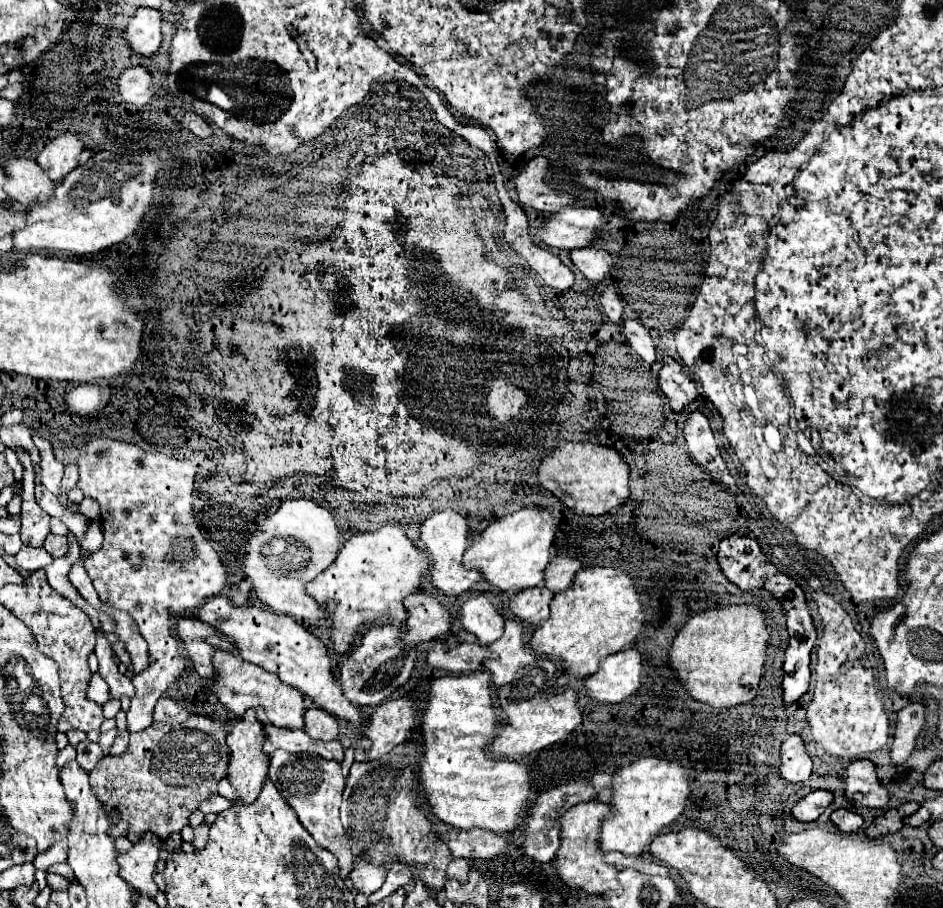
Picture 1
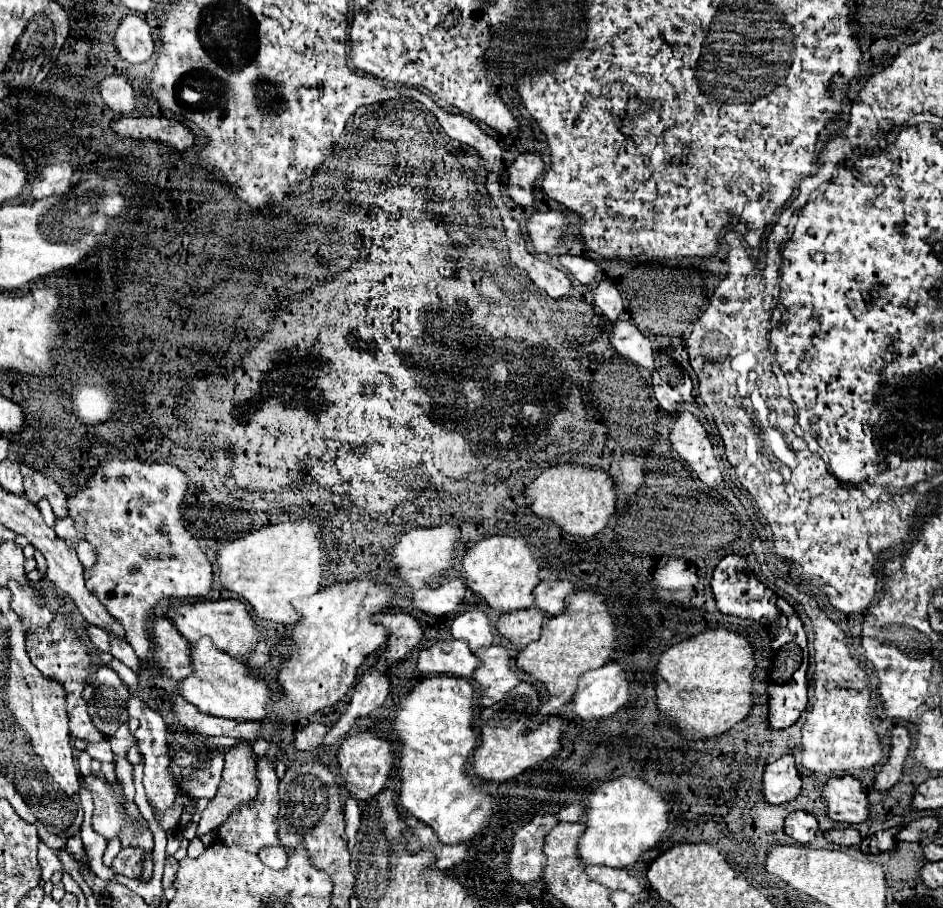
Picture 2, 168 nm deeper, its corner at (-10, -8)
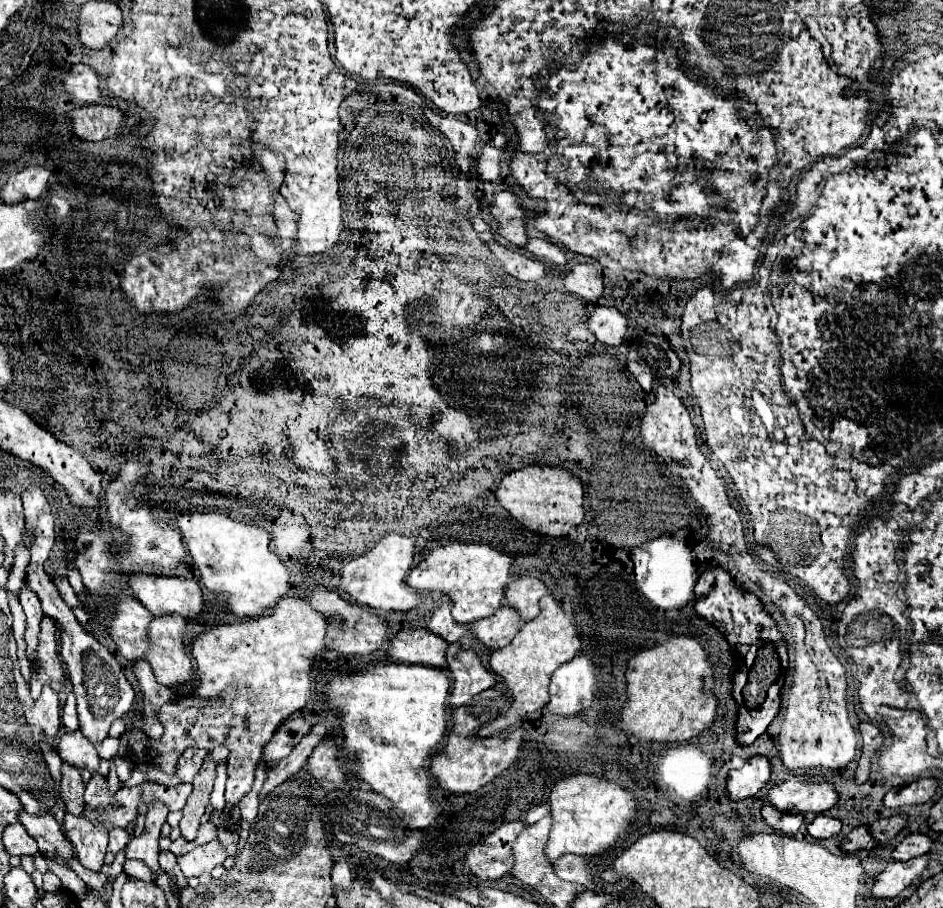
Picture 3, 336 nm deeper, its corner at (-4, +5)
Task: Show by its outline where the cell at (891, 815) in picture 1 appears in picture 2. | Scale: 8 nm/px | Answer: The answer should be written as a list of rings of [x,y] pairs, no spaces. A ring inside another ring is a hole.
[[[882,830],[882,832],[874,832],[870,834],[864,842],[862,842],[862,852],[868,854],[878,854],[878,852],[886,852],[892,850],[896,846],[896,830]]]

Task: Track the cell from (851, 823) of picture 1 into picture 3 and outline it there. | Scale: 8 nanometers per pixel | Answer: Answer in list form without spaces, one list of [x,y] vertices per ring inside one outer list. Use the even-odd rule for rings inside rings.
[[[818,815],[810,825],[808,825],[808,835],[812,835],[814,839],[828,839],[838,835],[842,829],[842,823],[838,819],[826,817],[826,815]]]

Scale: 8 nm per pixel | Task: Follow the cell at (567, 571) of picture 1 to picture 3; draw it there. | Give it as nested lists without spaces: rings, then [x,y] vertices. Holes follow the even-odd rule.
[[[518,577],[510,581],[508,589],[504,591],[504,605],[518,611],[522,623],[534,619],[540,613],[538,601],[548,593],[546,585],[534,577]]]

